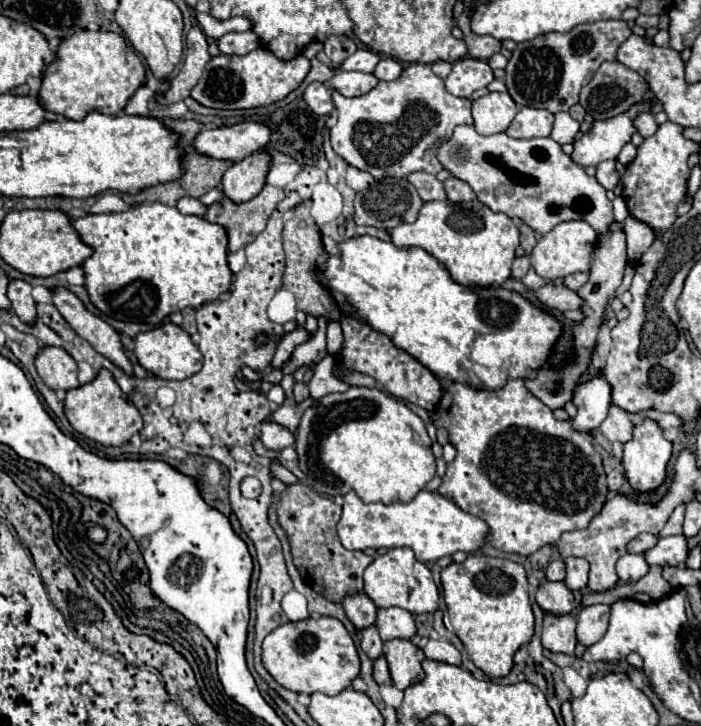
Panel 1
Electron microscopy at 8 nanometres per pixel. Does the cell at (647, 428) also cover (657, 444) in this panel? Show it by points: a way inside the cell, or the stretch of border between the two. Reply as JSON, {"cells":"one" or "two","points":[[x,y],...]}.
{"cells":"one","points":[[656,434]]}

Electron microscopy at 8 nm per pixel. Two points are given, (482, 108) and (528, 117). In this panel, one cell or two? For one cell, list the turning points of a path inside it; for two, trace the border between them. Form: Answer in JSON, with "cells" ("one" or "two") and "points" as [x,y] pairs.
{"cells":"two","points":[[506,132],[506,130],[509,128],[509,125],[511,124],[511,121],[513,121],[515,115],[517,115],[519,109]]}

